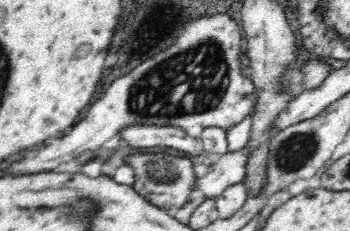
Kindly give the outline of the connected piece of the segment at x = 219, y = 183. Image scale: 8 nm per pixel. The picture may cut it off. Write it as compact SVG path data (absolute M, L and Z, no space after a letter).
M245 148L239 152L224 154L217 164L210 166L205 176L195 179L192 189L201 196L216 198L228 186L243 181L247 156Z

